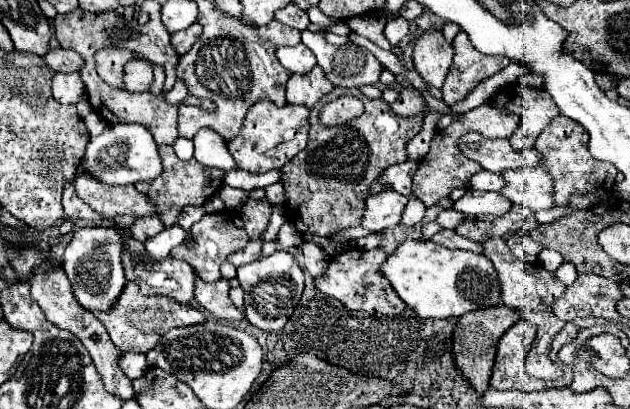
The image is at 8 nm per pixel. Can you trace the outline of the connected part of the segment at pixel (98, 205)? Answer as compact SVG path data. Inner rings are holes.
M81 168L76 174L74 186L80 200L86 202L92 210L106 214L106 216L158 216L154 204L140 194L132 184L130 186L104 186L96 178L86 174Z

